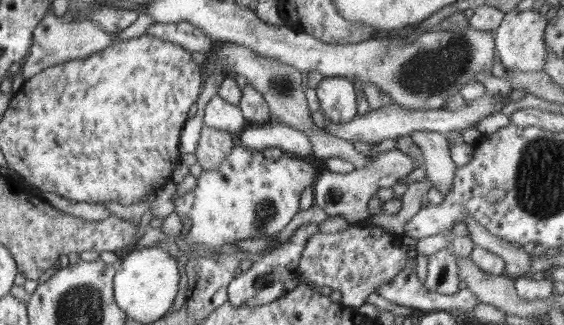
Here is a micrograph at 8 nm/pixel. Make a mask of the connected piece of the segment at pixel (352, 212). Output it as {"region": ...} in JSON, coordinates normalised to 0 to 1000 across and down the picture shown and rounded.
{"region":[[[697,458],[660,486],[660,502],[649,520],[628,520],[615,535],[578,523],[553,575],[557,634],[571,640],[582,662],[608,662],[621,686],[644,683],[656,665],[652,625],[667,603],[667,591],[674,578],[695,575],[706,551],[720,551],[738,511],[730,480]]]}

